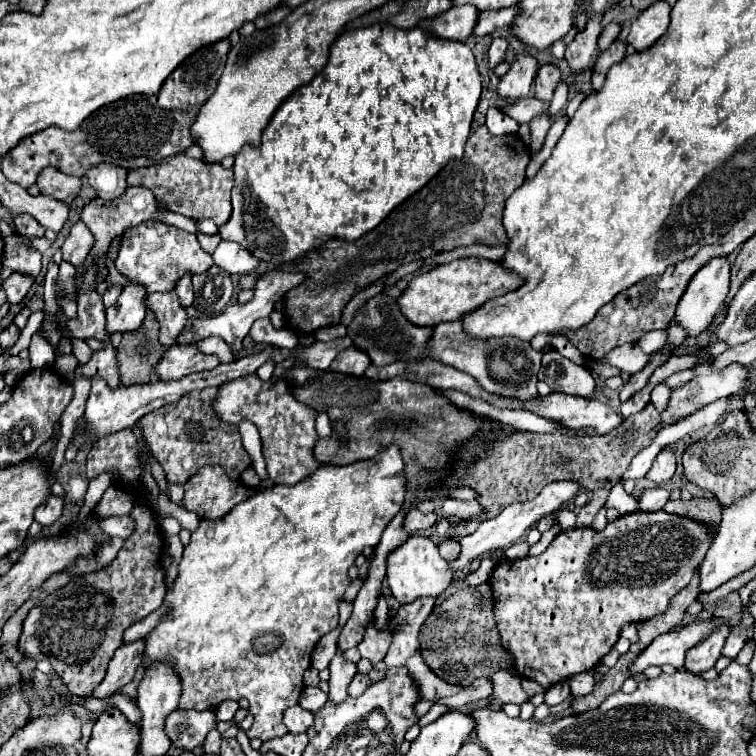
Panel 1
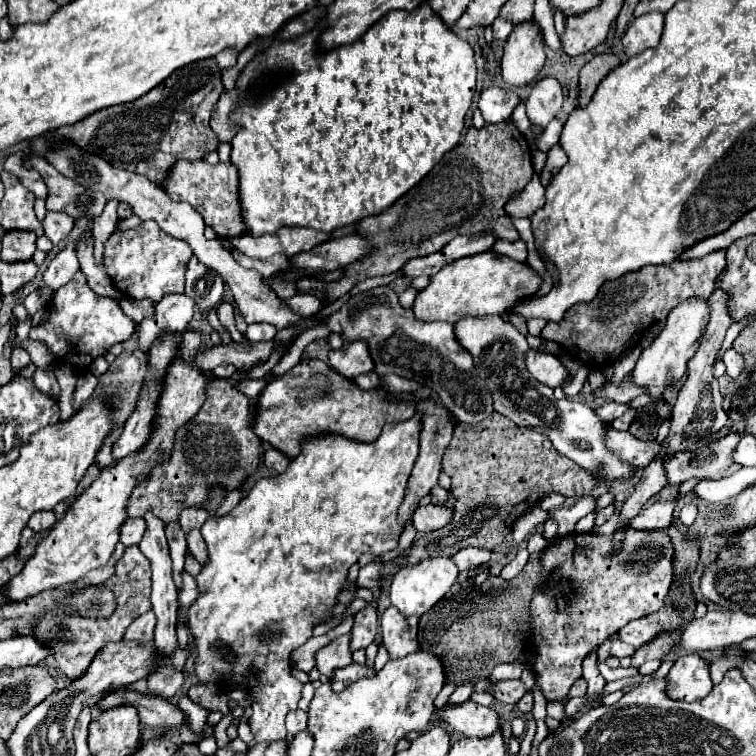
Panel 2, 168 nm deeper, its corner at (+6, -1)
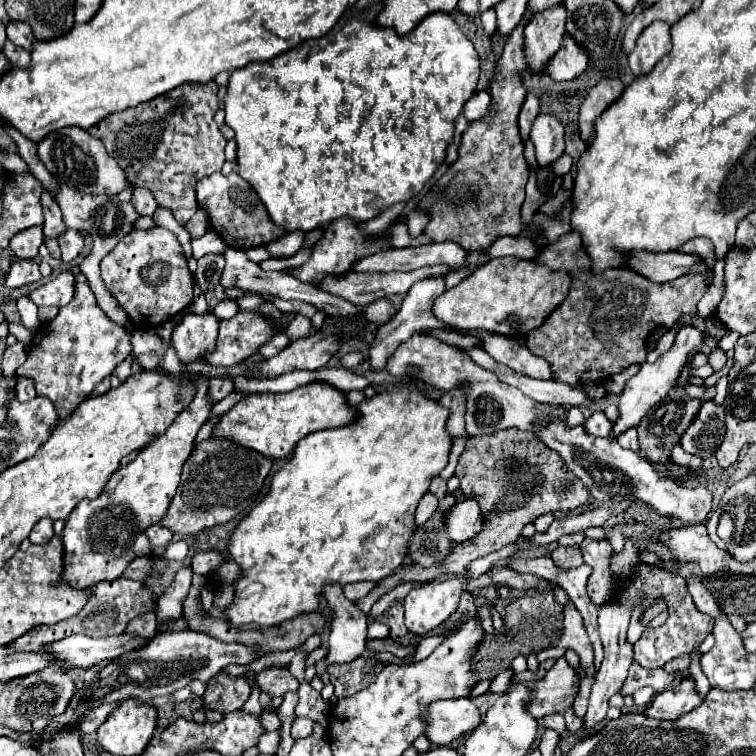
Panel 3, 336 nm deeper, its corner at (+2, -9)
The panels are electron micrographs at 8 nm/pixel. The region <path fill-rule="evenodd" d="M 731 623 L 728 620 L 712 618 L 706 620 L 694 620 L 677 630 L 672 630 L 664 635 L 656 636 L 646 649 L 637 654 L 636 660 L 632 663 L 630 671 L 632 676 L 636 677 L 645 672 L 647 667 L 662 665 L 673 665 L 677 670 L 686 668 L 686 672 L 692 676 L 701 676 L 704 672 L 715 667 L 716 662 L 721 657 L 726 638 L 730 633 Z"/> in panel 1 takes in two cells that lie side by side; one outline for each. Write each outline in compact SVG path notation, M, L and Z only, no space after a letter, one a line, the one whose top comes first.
M712 618L706 620L694 620L677 630L672 630L664 635L656 636L646 649L637 654L636 660L632 663L630 671L636 677L645 672L647 667L662 665L673 665L677 670L685 665L685 654L693 649L698 643L708 638L713 631L721 625L730 627L728 620Z
M721 625L708 638L698 643L693 649L689 649L685 654L685 665L683 665L686 672L691 673L692 676L701 676L704 672L715 667L721 657L730 629L731 627Z

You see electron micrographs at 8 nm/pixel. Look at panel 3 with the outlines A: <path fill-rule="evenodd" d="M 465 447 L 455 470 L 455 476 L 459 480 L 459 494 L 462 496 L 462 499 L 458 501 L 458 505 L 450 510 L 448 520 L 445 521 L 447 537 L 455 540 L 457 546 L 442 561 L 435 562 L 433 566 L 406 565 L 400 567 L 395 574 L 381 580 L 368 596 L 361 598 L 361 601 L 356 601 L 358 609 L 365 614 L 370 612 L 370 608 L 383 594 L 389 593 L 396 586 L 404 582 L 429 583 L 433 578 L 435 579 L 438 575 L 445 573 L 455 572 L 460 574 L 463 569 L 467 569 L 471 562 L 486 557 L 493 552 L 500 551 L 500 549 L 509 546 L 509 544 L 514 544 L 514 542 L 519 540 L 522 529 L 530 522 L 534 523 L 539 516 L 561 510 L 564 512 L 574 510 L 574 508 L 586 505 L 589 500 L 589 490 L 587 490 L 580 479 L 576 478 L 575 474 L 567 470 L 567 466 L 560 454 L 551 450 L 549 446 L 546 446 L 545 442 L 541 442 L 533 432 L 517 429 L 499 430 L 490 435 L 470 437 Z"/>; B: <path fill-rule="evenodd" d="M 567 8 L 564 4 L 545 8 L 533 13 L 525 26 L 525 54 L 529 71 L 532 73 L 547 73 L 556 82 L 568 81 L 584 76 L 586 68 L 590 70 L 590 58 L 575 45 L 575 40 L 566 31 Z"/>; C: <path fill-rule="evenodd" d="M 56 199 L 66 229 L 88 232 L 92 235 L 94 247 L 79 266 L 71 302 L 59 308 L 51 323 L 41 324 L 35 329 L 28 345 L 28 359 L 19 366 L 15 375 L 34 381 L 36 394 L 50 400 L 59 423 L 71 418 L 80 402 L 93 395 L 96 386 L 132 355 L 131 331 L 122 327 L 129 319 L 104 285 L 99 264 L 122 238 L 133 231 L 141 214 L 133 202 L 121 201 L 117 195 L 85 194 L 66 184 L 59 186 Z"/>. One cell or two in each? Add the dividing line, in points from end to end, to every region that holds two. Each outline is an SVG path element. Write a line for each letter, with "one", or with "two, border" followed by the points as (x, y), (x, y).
A: two, border (462, 498), (472, 497), (479, 504), (484, 524), (480, 533), (457, 543)
B: two, border (566, 33), (561, 39), (557, 50), (546, 62), (542, 70), (543, 72)
C: two, border (79, 273), (84, 276), (97, 305), (115, 323), (121, 325)

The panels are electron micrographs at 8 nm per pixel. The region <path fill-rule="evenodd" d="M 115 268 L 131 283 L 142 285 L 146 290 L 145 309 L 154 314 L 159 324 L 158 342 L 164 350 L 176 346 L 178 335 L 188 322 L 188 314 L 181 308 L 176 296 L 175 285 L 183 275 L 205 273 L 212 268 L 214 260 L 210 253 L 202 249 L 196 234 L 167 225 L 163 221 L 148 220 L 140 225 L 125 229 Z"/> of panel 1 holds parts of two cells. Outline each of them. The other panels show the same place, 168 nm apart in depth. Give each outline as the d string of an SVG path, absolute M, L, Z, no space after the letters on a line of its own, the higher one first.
M148 220L140 225L125 229L115 268L131 283L142 285L146 294L170 292L183 275L205 273L212 268L214 260L202 249L196 234L167 225L163 221Z
M176 290L147 294L144 302L147 312L152 312L159 324L159 344L166 351L176 346L178 335L188 322L188 314L181 308Z

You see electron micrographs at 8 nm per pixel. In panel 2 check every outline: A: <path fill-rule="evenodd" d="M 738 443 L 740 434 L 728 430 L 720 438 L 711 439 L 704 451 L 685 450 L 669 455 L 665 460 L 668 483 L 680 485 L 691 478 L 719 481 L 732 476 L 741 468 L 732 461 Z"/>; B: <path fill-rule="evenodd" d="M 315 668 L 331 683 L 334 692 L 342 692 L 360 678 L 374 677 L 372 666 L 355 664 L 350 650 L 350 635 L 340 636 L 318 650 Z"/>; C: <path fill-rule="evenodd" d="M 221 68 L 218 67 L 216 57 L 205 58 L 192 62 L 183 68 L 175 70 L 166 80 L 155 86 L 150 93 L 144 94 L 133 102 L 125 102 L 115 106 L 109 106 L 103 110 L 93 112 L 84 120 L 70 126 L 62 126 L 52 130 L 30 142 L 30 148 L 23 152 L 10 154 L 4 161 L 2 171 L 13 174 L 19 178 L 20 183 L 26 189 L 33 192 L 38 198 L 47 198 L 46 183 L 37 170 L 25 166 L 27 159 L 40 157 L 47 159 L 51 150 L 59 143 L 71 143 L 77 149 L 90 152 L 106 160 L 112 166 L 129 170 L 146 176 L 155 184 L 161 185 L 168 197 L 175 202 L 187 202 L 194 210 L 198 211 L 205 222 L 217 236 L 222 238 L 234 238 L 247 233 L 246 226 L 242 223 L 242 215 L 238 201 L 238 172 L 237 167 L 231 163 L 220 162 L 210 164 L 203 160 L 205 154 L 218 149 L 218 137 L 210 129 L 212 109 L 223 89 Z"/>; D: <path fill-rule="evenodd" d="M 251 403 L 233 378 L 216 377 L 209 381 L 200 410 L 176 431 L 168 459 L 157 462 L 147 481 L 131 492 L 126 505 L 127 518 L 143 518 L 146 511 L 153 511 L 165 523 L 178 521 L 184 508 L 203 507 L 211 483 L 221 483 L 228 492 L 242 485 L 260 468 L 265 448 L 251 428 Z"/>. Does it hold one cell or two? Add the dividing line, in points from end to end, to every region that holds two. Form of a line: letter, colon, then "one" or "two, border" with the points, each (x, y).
A: one
B: two, border (353, 663), (339, 668), (334, 673), (330, 682)
C: two, border (202, 159), (178, 159), (166, 171), (161, 184)
D: one

